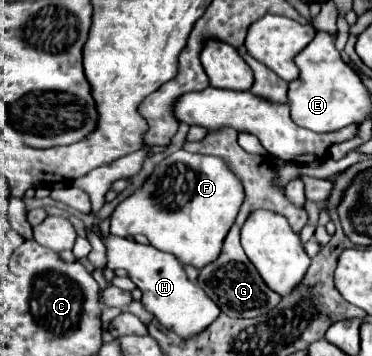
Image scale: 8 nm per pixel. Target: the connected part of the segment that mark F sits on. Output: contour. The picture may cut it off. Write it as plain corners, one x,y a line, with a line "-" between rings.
178,150
178,152
172,152
166,160
162,160
154,168
152,176
144,182
144,186
138,188
128,200
124,200
114,210
110,218
110,232
122,238
144,234
154,248
174,254
182,264
200,268
212,262
216,254
220,254
220,246
230,226
234,224
242,202
244,202
244,186
240,178
232,170
228,170
228,164
222,158
200,156
200,154
192,154
186,150

